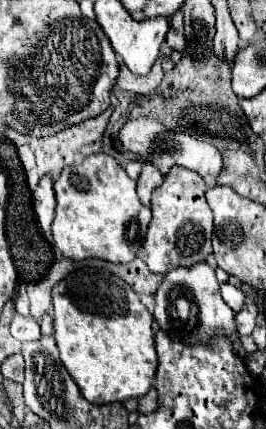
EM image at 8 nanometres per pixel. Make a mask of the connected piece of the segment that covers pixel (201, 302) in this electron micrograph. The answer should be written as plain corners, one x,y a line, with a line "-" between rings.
205,261
195,263
193,267
177,267
177,269
171,269
163,277
163,283
159,285
159,289
155,293
155,313
153,313
163,331
169,331
171,329
171,321
169,321
171,319
171,315
169,315
169,307
171,307
169,305
169,291
173,287
185,287
185,289
189,289
191,295
193,295
193,299
195,299
195,303
197,303
197,307
199,307
199,321
193,327
193,331
189,333
189,337
191,337
193,343
207,339
211,335
211,331
215,331
217,327
223,327
225,331
231,331
231,335
235,333
235,313
223,301
221,291
219,291
219,281
215,277
215,271

